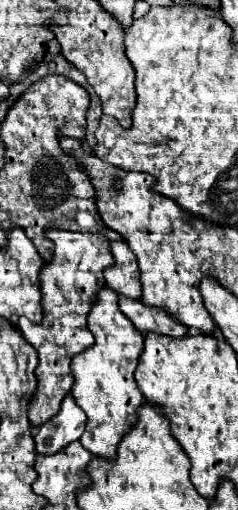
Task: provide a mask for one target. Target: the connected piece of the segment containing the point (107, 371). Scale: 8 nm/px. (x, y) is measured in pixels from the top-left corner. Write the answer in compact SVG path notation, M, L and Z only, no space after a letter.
M107 286L99 292L97 302L91 306L87 322L91 334L95 336L95 344L83 354L75 356L75 384L71 390L77 406L87 414L87 428L81 436L81 446L95 456L115 460L119 442L139 420L139 408L145 402L133 378L139 356L143 352L143 334L135 332L131 320L119 312L117 296L111 296Z

